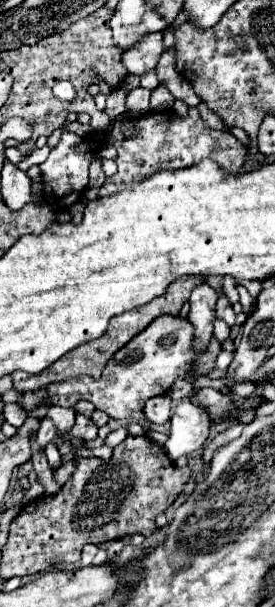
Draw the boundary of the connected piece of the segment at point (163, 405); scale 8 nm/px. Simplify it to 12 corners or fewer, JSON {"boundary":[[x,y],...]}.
{"boundary":[[170,395],[146,401],[146,419],[154,425],[170,421]]}

